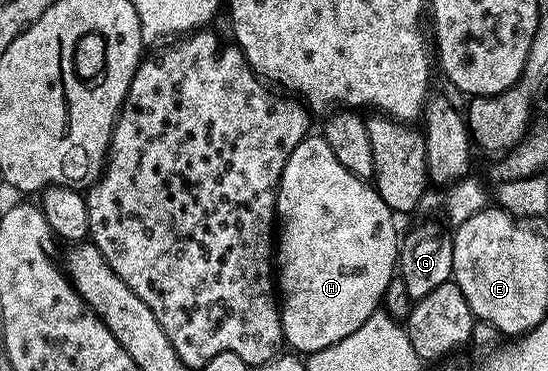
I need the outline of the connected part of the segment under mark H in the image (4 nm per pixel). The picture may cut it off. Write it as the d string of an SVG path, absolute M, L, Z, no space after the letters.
M319 134L308 135L307 139L297 146L297 150L289 154L289 162L285 162L285 170L281 174L279 192L275 195L275 214L277 217L277 292L281 297L283 339L286 347L299 354L310 354L317 350L325 350L325 346L341 343L345 338L349 338L349 334L353 334L353 330L357 330L357 326L361 326L377 311L382 305L383 295L389 282L396 279L401 247L401 236L395 233L396 217L391 208L385 206L379 193L368 181L357 179L353 174L349 174L349 170L345 170L345 166L341 166L341 162L337 162L333 150L329 150L329 142L325 142Z

